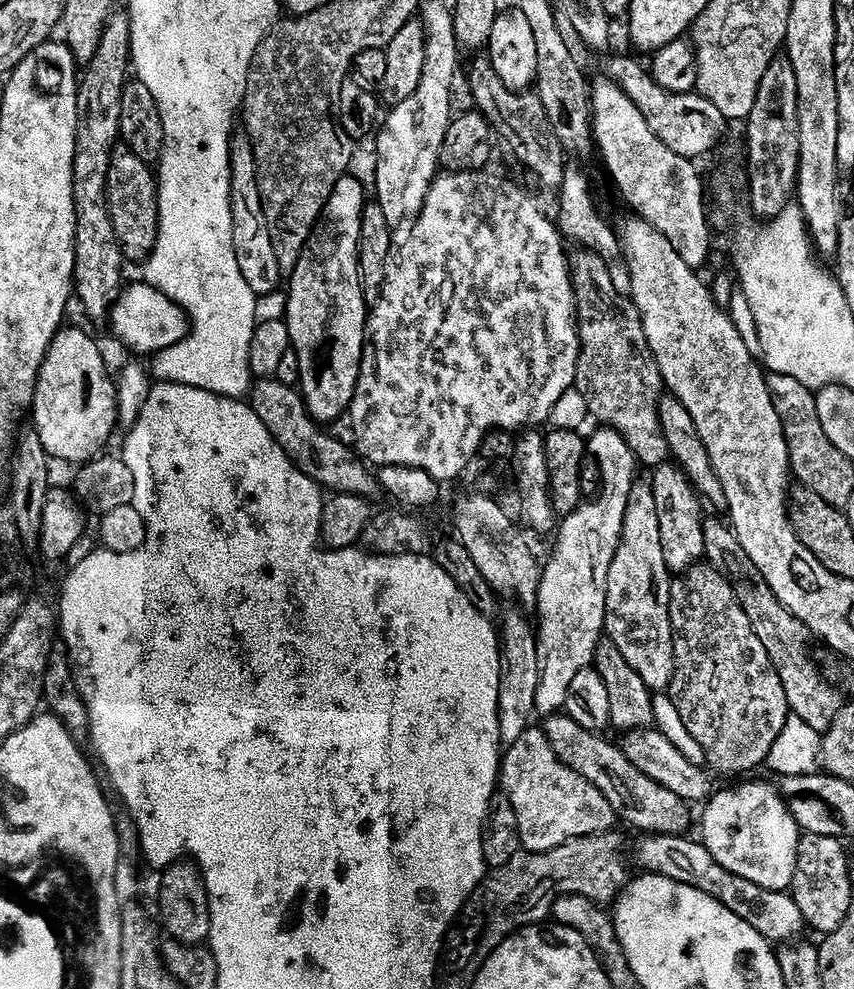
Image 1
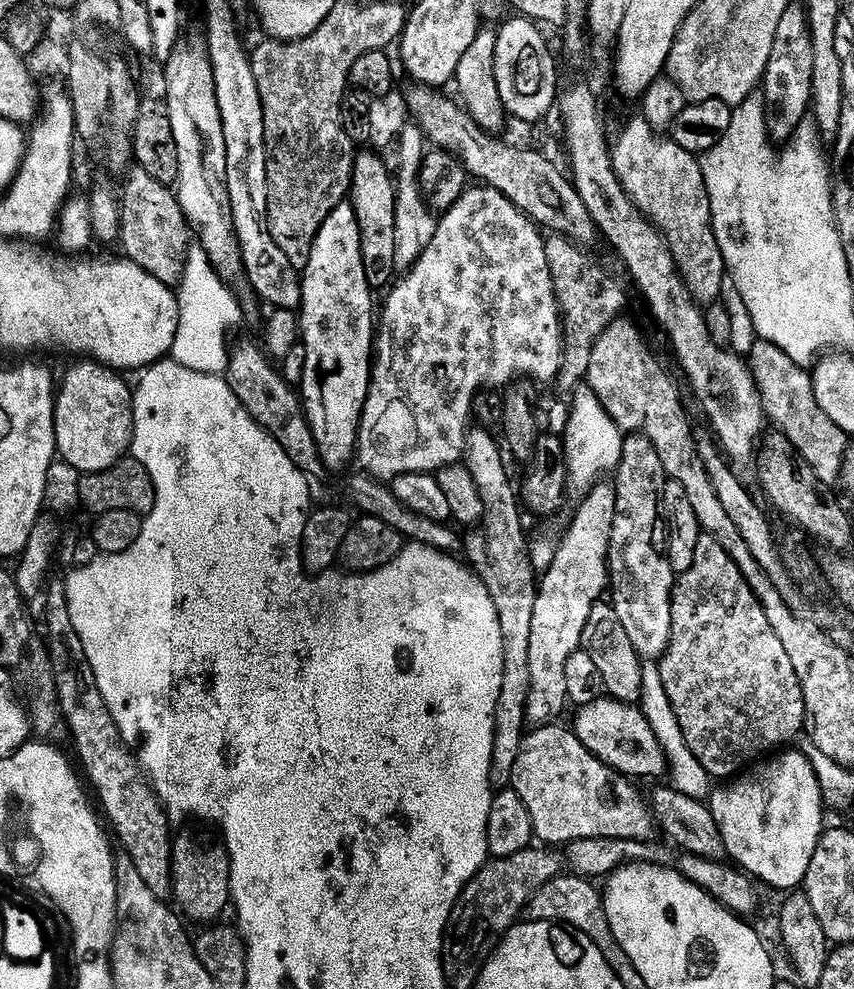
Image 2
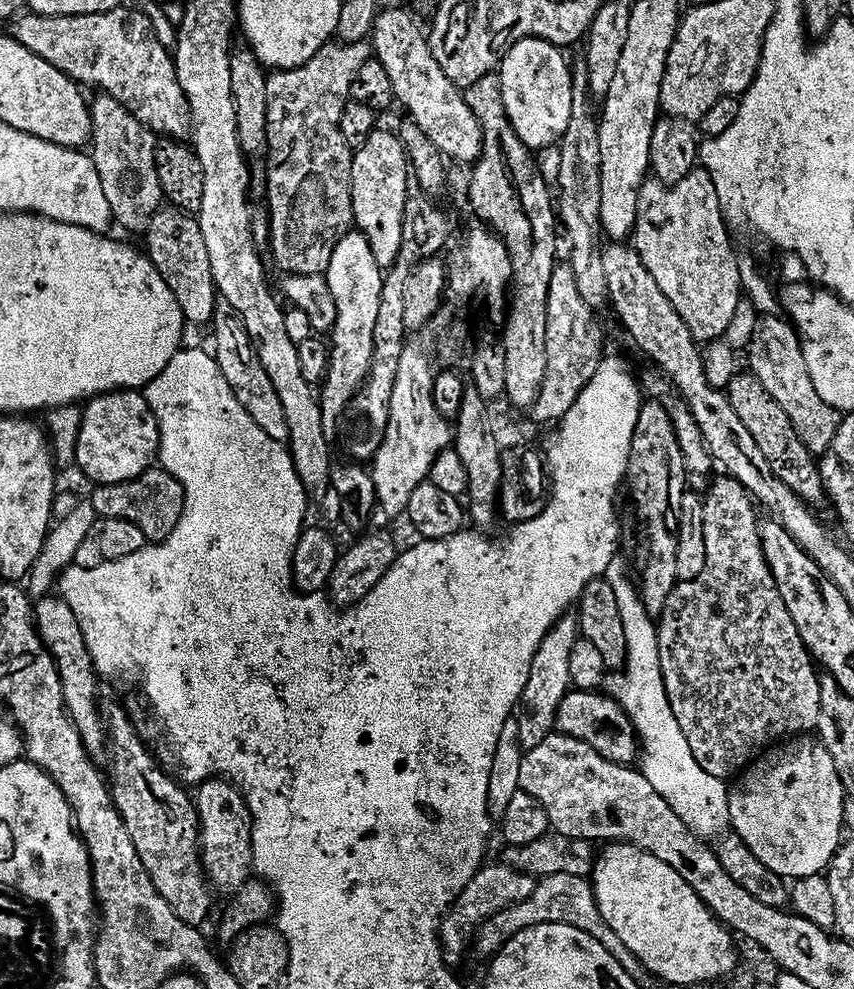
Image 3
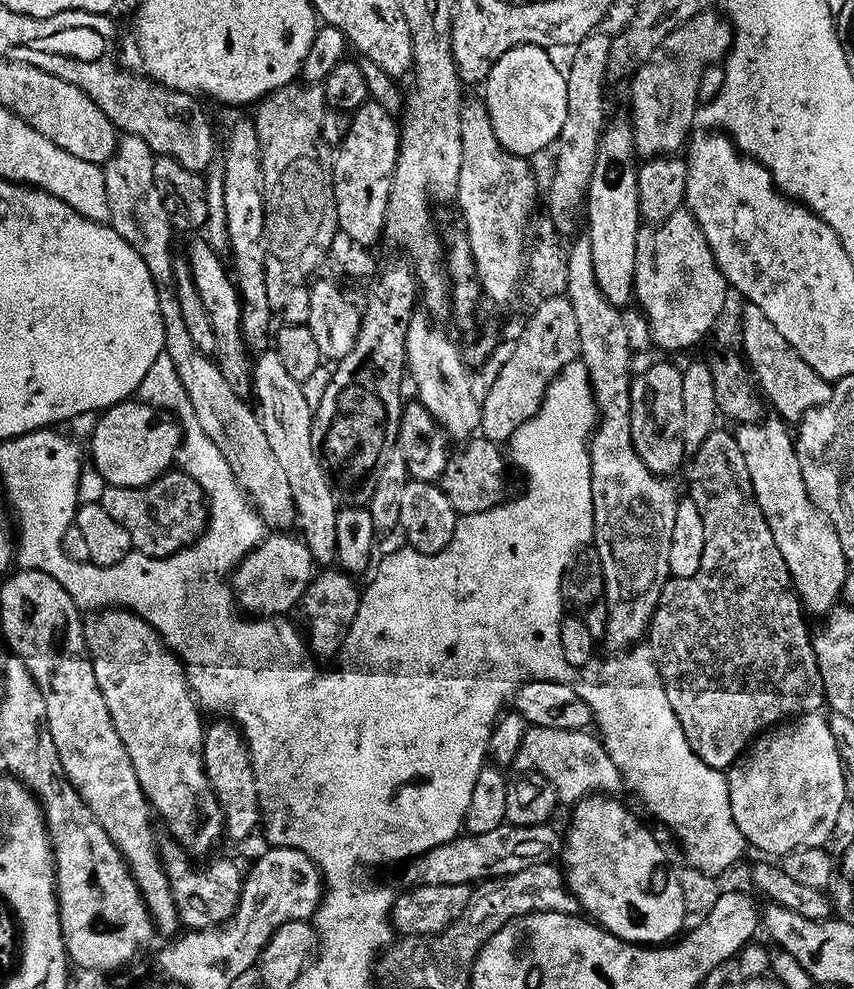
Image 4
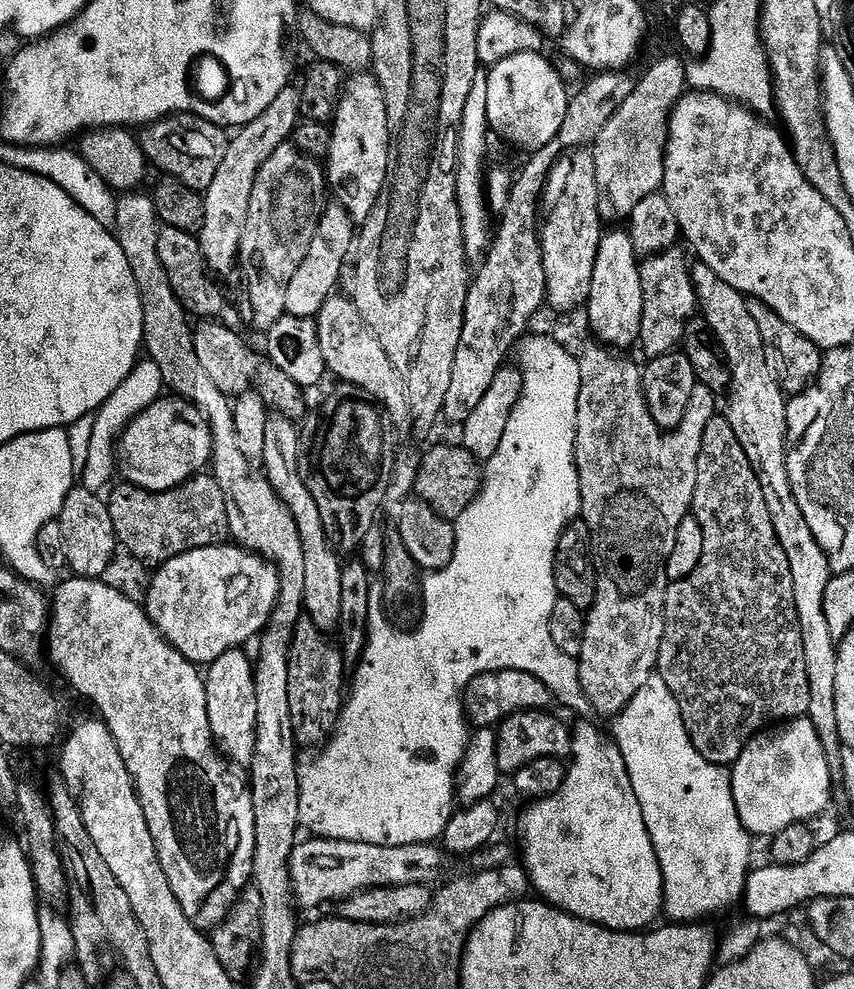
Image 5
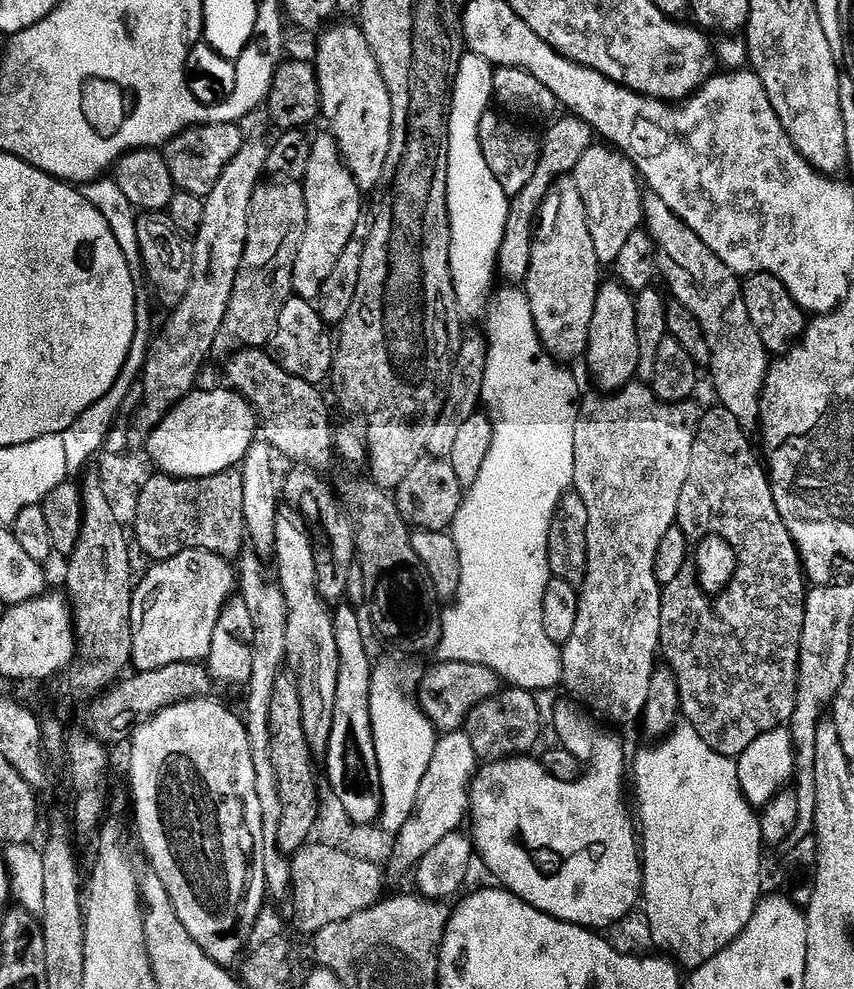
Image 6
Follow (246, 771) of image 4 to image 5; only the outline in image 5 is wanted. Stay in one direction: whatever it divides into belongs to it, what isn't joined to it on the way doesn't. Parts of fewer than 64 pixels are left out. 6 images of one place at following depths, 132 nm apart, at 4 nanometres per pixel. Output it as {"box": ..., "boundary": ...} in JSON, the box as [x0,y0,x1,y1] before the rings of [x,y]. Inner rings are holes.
{"box":[206,650,258,765],"boundary":[[[233,650],[222,654],[213,664],[207,665],[206,710],[210,718],[210,730],[216,747],[233,765],[251,765],[256,745],[256,723],[258,722],[258,698],[256,697],[256,673],[253,661],[248,660],[244,650]]]}

